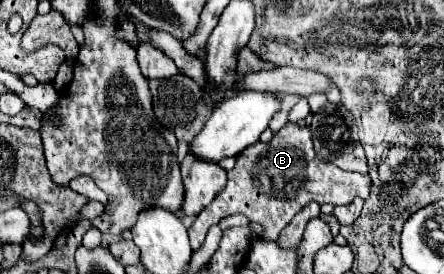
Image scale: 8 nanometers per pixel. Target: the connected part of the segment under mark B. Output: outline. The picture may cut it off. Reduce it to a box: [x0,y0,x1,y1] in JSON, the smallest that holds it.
[189,123,371,251]

